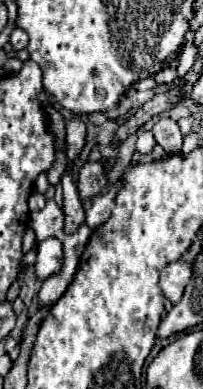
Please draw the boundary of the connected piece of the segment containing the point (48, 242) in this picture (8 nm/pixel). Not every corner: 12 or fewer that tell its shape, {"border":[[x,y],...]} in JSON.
{"border":[[44,239],[38,245],[36,275],[46,279],[60,269],[62,243]]}

